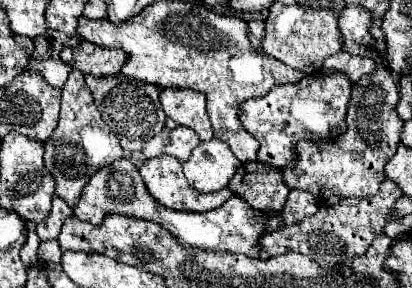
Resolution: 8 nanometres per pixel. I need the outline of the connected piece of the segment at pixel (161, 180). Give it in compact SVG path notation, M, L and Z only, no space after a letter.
M160 156L160 158L150 158L144 162L144 166L140 168L140 174L144 178L144 184L148 188L148 192L152 194L152 198L156 202L160 202L166 208L172 210L186 210L186 212L206 212L206 210L214 210L220 208L228 198L234 196L234 192L226 186L218 192L196 192L184 178L182 174L182 164L174 158L174 156Z

